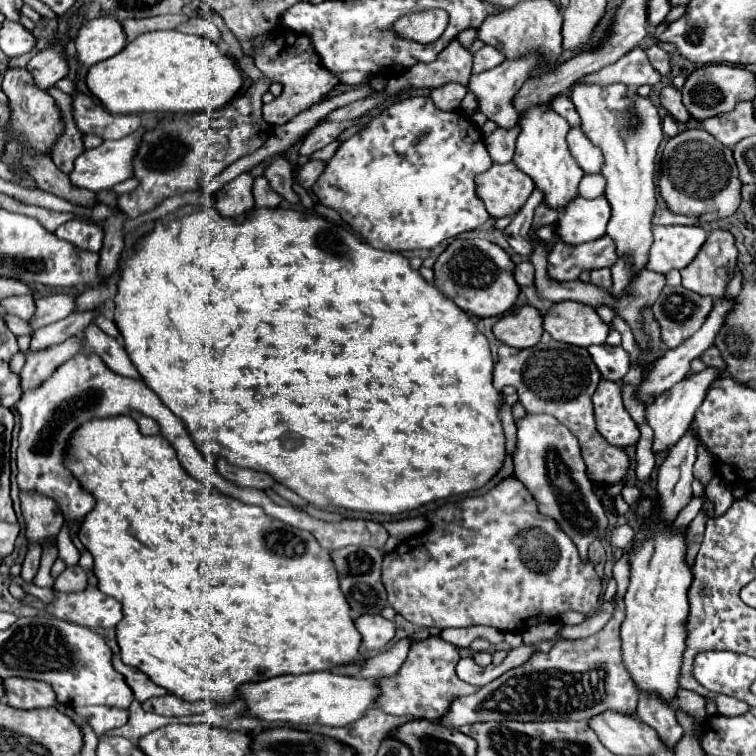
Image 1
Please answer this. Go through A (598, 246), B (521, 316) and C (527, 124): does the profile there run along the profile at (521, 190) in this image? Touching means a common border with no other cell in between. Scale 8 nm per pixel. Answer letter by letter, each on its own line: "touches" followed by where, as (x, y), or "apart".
A: apart
B: apart
C: touches (525, 173)

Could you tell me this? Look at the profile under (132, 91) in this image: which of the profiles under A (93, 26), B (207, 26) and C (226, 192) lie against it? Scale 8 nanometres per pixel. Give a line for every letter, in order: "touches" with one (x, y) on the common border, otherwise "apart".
A: touches (109, 57)
B: touches (198, 35)
C: apart

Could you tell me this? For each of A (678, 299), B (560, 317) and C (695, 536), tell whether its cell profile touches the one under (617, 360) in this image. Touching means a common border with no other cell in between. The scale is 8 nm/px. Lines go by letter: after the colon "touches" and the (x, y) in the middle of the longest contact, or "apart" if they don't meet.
A: apart
B: touches (595, 344)
C: apart

